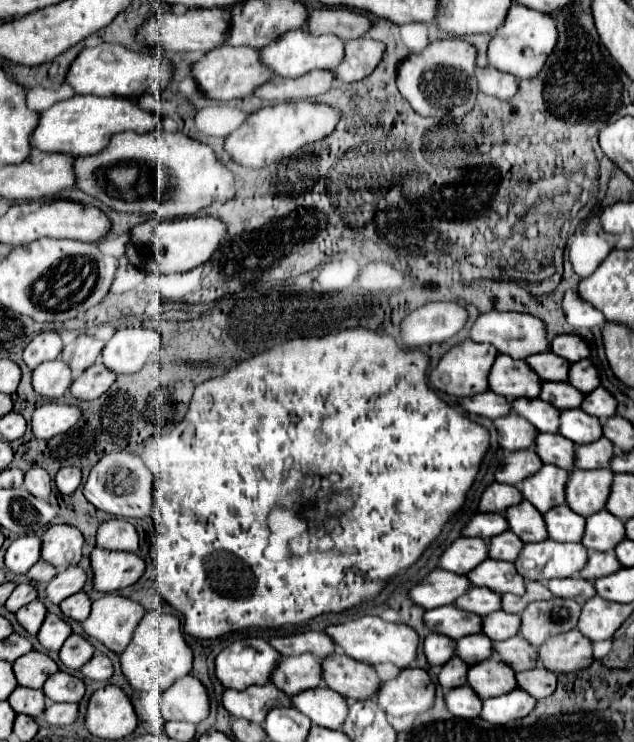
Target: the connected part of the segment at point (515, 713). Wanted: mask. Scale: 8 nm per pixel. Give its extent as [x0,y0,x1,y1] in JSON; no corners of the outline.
[479,689,535,725]

